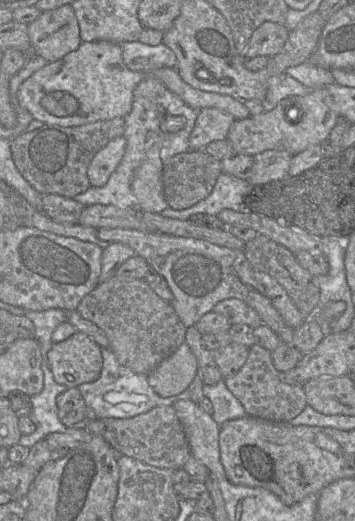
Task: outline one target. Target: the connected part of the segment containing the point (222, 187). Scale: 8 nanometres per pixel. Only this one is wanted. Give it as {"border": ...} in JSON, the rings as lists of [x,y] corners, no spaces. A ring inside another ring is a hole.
{"border":[[[222,172],[213,191],[206,199],[184,210],[173,210],[167,207],[159,214],[168,218],[188,220],[190,216],[195,214],[217,216],[224,209],[252,212],[244,205],[244,197],[253,187],[246,179]]]}

